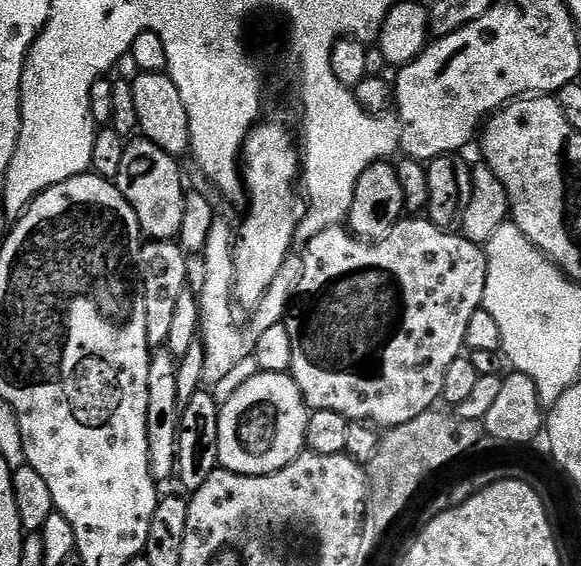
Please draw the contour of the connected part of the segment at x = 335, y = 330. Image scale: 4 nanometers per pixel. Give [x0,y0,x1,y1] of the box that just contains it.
[286,217,488,429]

